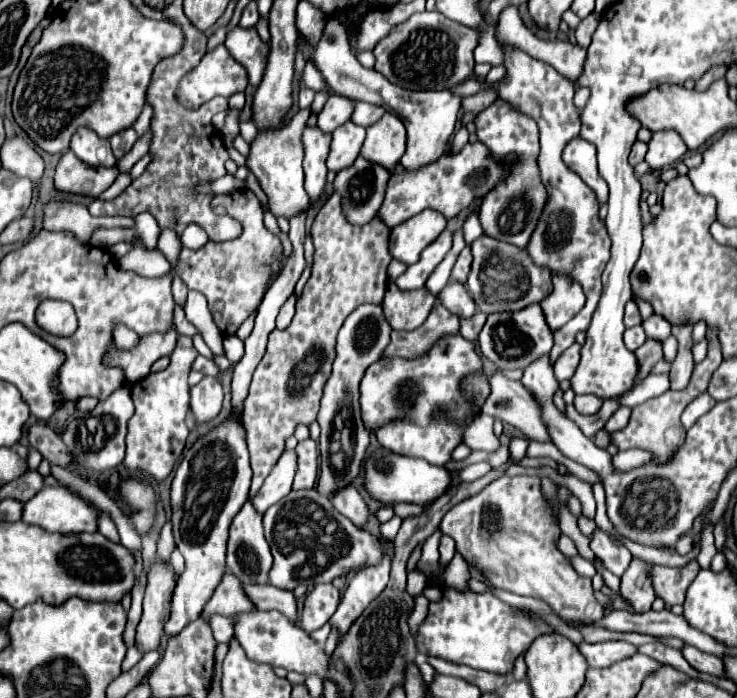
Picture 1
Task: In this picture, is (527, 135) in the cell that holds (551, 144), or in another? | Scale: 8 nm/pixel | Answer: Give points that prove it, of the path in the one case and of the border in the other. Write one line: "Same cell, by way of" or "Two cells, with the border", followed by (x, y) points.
Two cells, with the border (518, 110), (524, 112), (524, 114), (527, 114), (528, 116), (533, 116), (534, 120), (538, 123), (540, 147), (538, 164), (540, 170)

